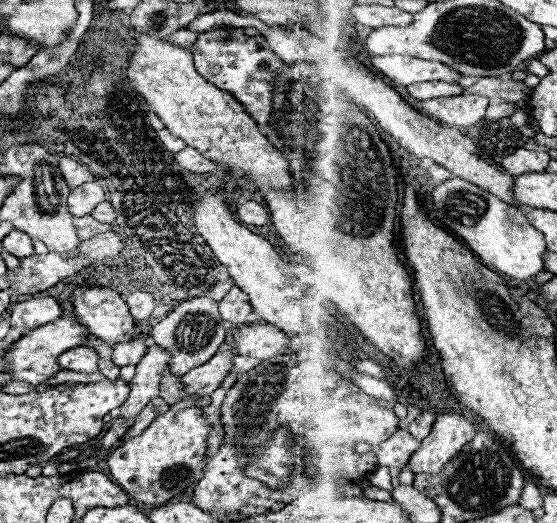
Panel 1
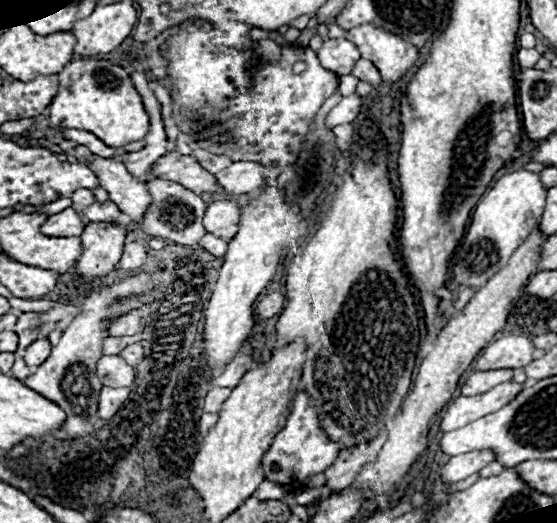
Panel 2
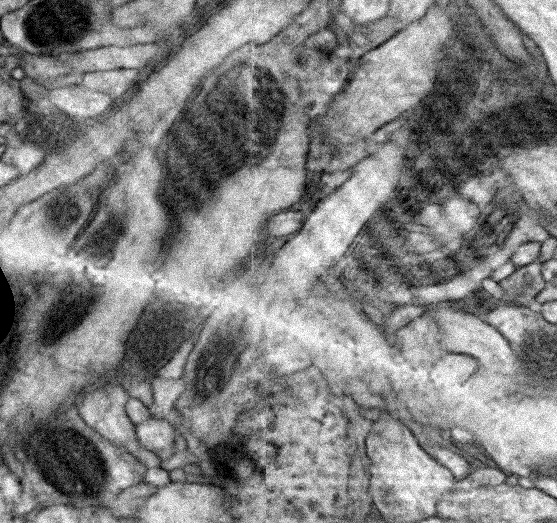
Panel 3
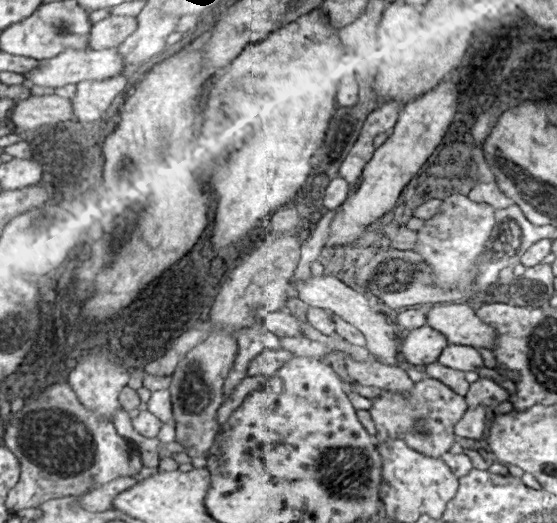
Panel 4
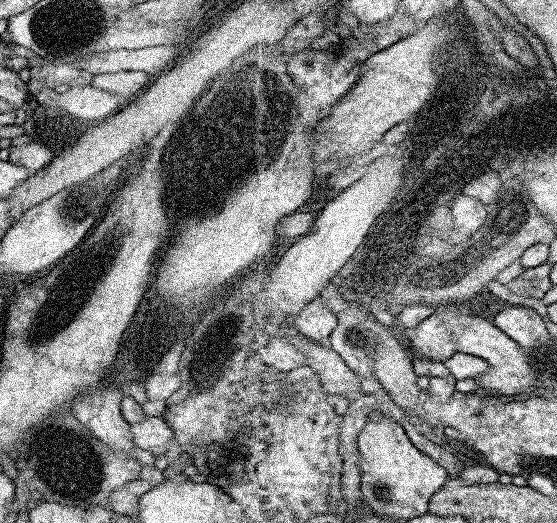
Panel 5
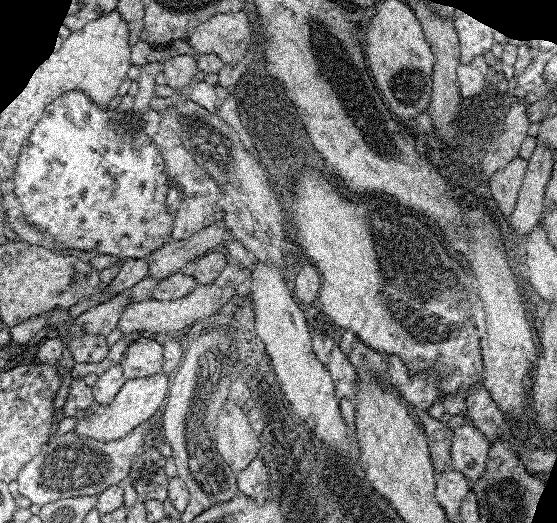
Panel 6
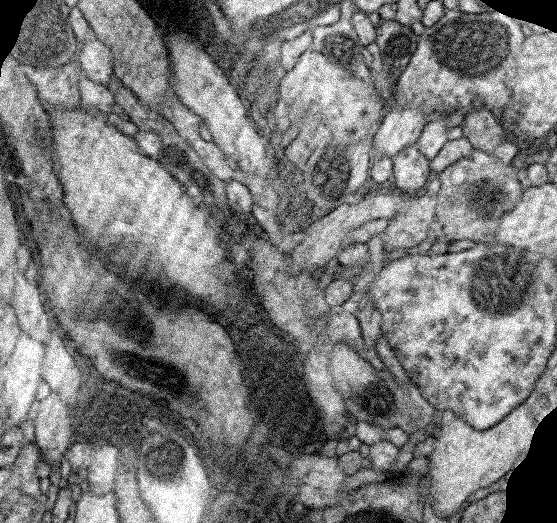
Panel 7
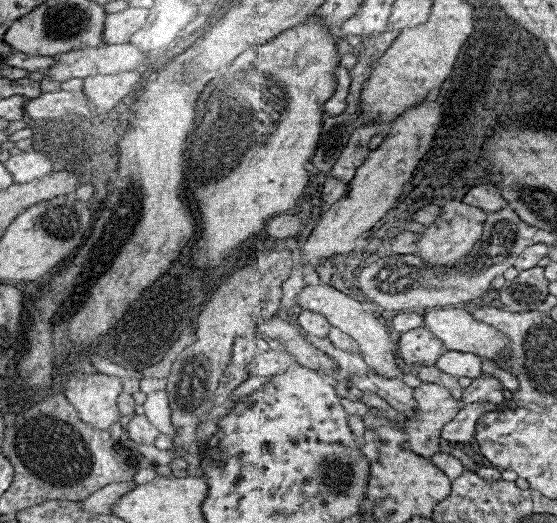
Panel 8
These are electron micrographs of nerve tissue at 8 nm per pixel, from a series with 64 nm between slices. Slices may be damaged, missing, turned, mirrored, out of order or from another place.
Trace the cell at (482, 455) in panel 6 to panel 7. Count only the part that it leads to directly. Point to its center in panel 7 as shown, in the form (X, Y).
(94, 95)

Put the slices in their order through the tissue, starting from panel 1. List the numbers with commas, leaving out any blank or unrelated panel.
1, 2, 5, 3, 6, 8, 4, 7

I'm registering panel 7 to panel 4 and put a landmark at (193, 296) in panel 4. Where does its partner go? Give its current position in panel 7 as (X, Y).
(281, 363)

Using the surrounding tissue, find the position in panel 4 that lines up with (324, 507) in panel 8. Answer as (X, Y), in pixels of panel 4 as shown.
(332, 503)

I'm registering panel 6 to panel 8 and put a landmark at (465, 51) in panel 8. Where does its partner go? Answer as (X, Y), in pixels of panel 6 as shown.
(392, 519)

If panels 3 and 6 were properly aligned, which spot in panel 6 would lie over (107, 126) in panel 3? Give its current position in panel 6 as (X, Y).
(469, 168)

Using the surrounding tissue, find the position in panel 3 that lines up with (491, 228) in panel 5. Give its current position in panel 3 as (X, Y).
(484, 226)

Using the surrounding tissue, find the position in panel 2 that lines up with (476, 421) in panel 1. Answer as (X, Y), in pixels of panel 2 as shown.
(417, 55)

